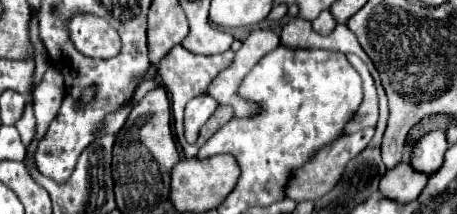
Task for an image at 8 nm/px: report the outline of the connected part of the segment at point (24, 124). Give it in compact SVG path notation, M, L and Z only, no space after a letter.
M28 99L26 103L26 111L22 115L22 119L16 123L18 131L20 131L20 137L22 137L22 143L28 147L36 135L36 119L34 119L34 111L32 111L32 99Z

